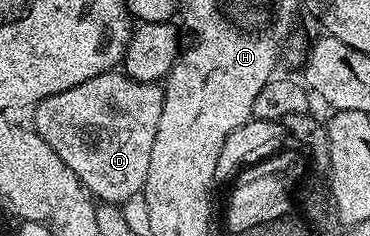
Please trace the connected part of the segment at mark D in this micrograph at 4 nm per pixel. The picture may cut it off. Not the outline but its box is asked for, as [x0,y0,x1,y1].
[30,70,164,205]

